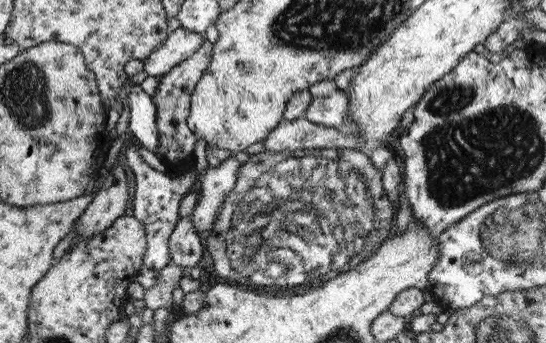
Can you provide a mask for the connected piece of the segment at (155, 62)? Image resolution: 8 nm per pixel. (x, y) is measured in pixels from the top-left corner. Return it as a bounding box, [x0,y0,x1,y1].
[143,27,204,77]

